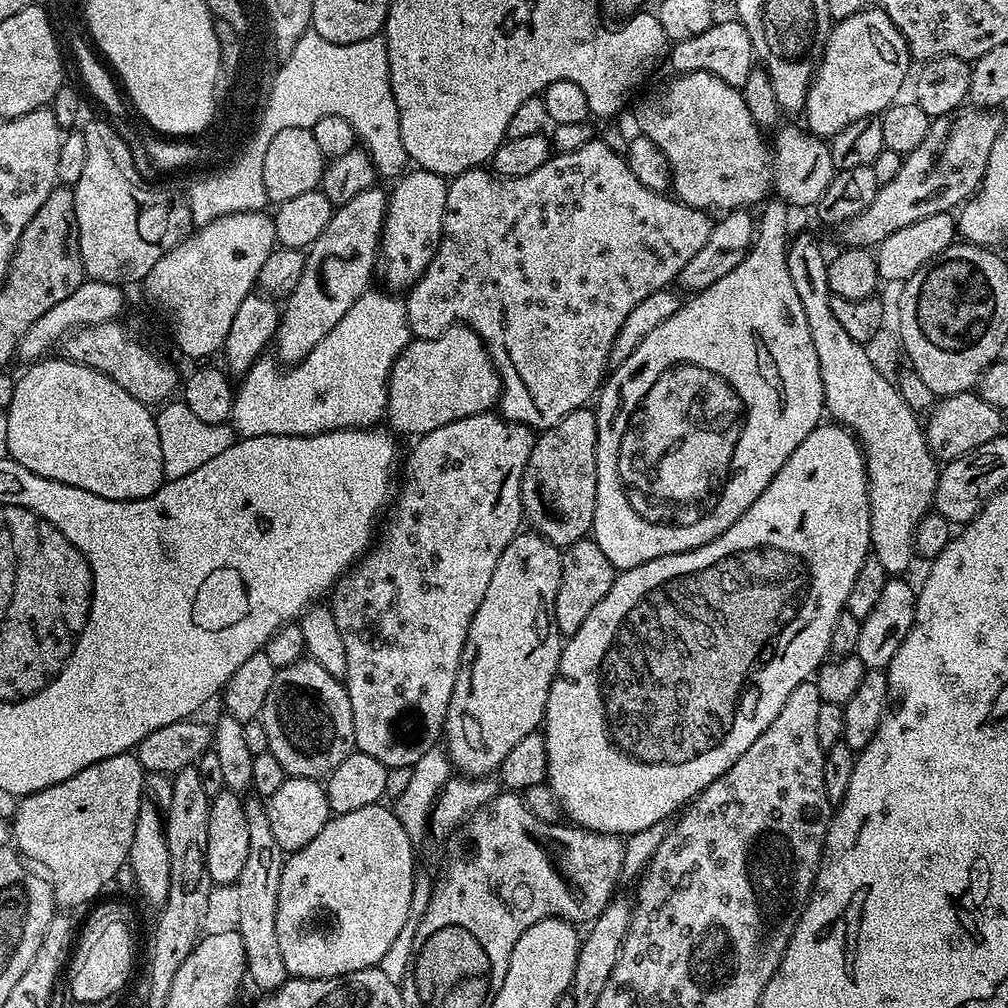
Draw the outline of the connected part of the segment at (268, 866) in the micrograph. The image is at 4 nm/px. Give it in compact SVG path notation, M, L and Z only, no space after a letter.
M252 798L245 803L246 822L250 826L250 854L246 854L246 866L234 885L236 891L236 920L242 944L246 946L248 962L247 979L252 980L264 991L271 994L281 988L290 979L286 962L282 959L282 950L278 946L278 886L282 882L282 870L286 853L274 839L274 830L270 830L264 804Z

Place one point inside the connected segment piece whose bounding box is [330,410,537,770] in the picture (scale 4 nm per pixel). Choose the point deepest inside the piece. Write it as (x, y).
(404, 609)

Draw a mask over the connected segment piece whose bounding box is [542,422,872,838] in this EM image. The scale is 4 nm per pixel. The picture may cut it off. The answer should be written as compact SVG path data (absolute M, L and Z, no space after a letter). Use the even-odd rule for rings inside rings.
M824 422L803 440L794 454L790 454L770 486L762 490L754 506L750 506L730 530L697 548L666 554L641 564L633 563L632 568L621 571L606 598L590 610L586 622L578 626L573 636L563 641L560 670L550 686L550 698L546 702L542 725L548 759L546 783L558 798L561 813L583 829L627 838L633 832L646 830L646 826L654 826L654 822L669 819L673 815L671 812L679 813L702 789L710 786L710 782L726 774L726 770L754 746L754 738L778 718L778 710L786 706L790 690L815 677L820 665L825 663L834 622L838 622L841 612L845 611L855 575L870 555L871 546L868 473L864 470L860 441L847 428L835 422Z

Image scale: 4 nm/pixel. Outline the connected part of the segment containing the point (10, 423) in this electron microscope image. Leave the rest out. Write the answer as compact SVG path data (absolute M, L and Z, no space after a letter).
M52 359L29 363L25 367L28 369L19 373L14 398L6 409L8 456L42 478L90 490L107 500L141 500L156 493L165 479L153 409L126 394L118 382L90 366L82 366L75 360Z

